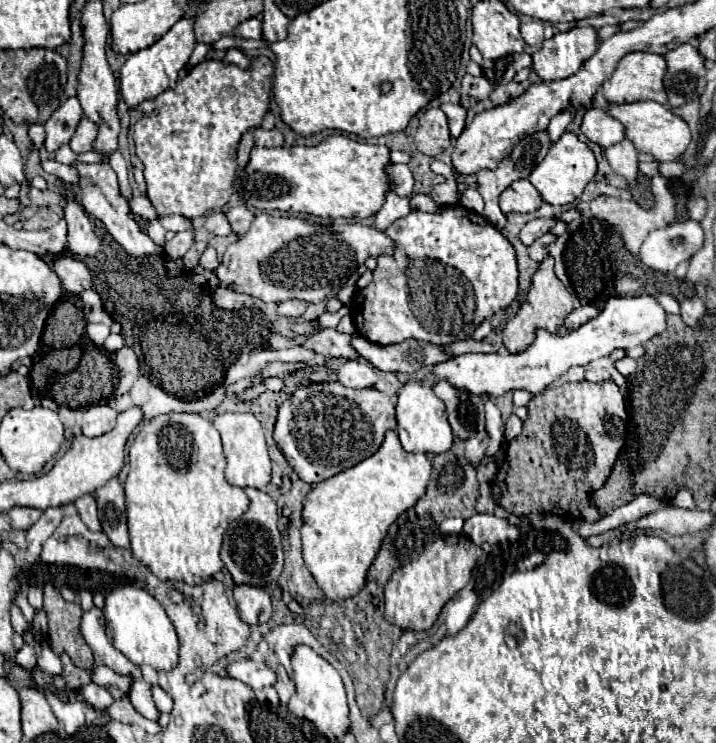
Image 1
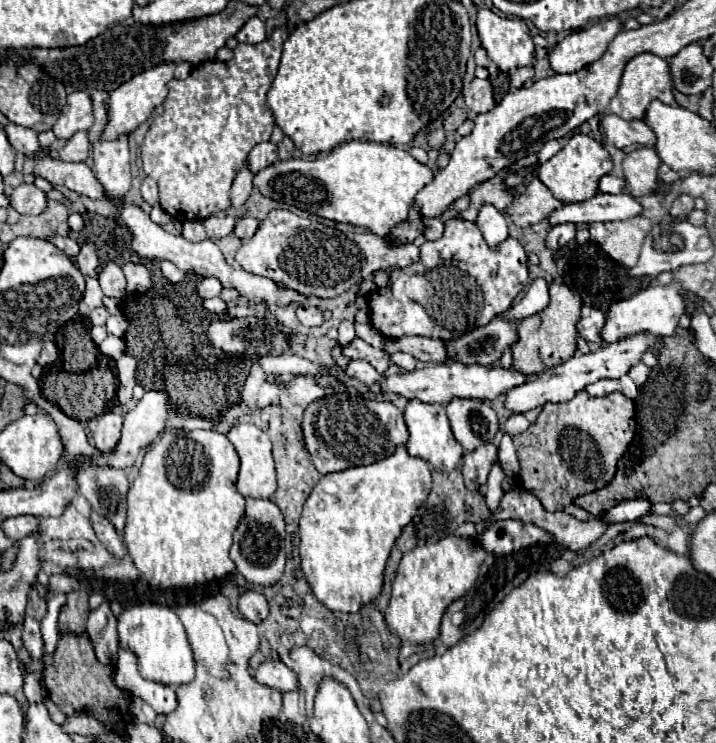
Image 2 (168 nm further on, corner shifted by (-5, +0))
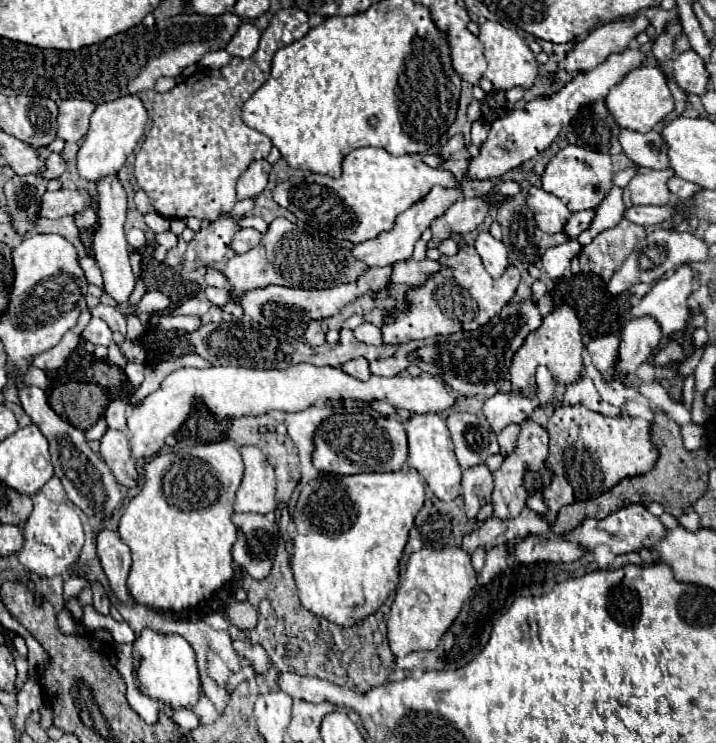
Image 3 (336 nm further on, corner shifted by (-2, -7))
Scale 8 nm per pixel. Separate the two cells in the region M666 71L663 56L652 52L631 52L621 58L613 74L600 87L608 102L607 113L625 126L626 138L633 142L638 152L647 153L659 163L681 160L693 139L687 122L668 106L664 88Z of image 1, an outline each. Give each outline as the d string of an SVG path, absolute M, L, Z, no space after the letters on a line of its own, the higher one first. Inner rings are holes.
M631 52L621 58L613 74L600 87L608 105L631 104L645 100L654 100L658 104L668 105L668 97L664 88L664 76L667 71L663 56L652 52Z
M654 100L631 104L611 104L607 105L606 109L608 114L625 126L626 138L633 142L637 151L647 153L659 163L681 160L693 139L691 129L683 117L674 114L670 106L658 104Z

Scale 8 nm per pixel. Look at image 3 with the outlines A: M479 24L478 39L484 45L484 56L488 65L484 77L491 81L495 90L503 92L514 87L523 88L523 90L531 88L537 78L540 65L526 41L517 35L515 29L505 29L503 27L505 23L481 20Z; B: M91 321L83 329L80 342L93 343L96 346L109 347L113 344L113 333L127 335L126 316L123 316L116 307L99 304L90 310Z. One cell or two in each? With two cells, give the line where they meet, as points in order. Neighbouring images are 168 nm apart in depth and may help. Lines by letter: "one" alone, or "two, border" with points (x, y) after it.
A: one
B: two, border (92, 317), (100, 318), (113, 332)

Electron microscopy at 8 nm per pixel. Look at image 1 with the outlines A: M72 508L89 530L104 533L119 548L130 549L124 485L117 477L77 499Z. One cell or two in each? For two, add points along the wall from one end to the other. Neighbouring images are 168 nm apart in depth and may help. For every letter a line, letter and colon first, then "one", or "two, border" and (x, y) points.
A: two, border (92, 493), (101, 524), (101, 531)

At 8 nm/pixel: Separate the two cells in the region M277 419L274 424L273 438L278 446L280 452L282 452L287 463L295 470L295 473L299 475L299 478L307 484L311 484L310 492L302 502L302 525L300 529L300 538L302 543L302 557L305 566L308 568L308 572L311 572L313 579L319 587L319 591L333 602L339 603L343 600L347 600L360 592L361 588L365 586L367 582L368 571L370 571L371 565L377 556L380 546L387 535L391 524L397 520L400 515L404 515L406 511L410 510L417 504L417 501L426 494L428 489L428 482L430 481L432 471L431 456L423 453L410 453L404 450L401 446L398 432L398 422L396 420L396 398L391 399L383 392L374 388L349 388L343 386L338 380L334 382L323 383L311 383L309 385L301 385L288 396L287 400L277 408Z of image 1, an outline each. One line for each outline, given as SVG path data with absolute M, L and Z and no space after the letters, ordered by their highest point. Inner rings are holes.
M338 380L334 382L301 385L277 408L273 438L287 463L307 484L319 484L343 470L369 458L383 443L386 432L396 430L396 398L391 399L374 388L349 388Z
M386 432L378 452L359 464L312 485L302 502L300 538L302 557L319 591L333 602L339 603L360 592L367 582L368 571L377 556L391 524L404 515L426 494L432 471L431 456L410 453L401 446L398 432Z

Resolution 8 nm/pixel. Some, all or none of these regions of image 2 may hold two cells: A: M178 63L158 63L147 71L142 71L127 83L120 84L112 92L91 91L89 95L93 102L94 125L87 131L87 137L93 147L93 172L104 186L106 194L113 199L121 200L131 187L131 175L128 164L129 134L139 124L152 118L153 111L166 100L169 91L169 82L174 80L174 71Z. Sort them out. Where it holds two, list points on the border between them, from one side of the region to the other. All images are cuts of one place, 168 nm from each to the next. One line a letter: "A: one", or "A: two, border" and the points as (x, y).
A: two, border (109, 93), (105, 101), (107, 121), (102, 135), (107, 139), (121, 134), (128, 135)

